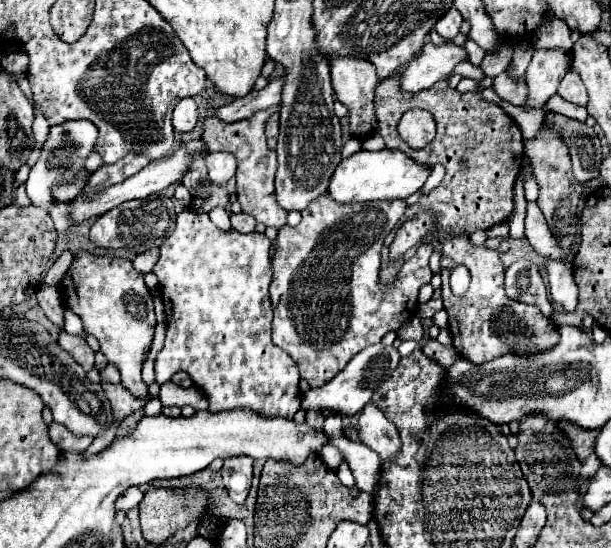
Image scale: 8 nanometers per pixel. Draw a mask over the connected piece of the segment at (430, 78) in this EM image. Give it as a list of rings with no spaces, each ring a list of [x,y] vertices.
[[[445,42],[443,46],[425,44],[419,56],[403,70],[401,88],[407,92],[431,88],[435,82],[445,80],[449,74],[453,74],[455,66],[461,62],[469,62],[469,54],[463,46],[457,46],[453,42]]]

